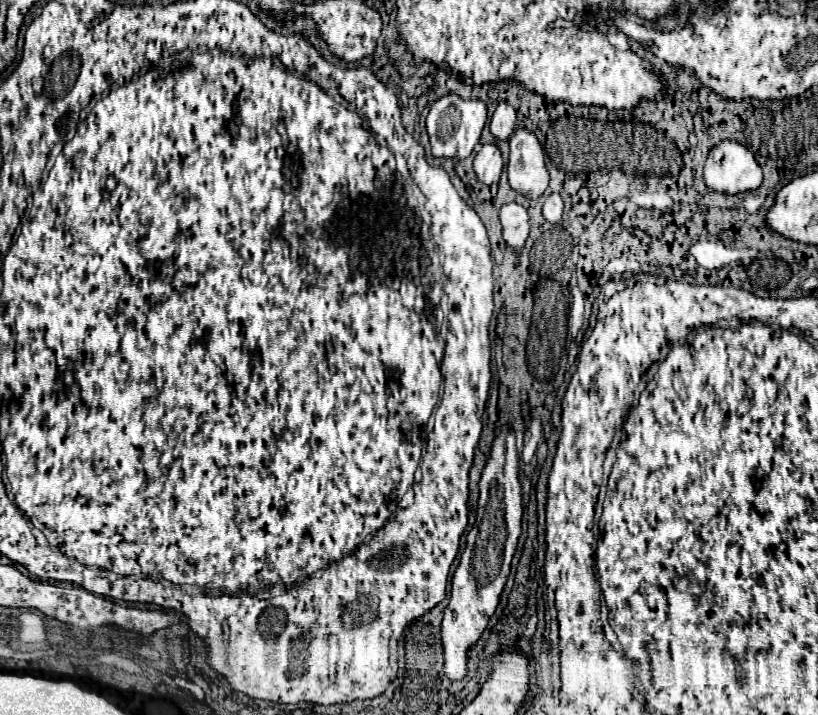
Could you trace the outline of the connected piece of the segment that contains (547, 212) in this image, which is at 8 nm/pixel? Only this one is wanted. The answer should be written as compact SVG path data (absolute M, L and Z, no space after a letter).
M552 193L546 201L544 201L544 207L542 207L542 215L546 221L550 223L558 223L560 217L562 217L562 197L558 193Z

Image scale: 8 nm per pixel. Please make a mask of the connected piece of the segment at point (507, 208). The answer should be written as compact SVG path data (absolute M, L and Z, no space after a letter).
M516 201L502 205L500 221L502 221L504 241L514 249L522 249L530 231L530 217L526 207Z

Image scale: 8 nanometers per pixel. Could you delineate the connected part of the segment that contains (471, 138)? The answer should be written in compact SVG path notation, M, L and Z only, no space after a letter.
M456 93L440 97L430 105L430 113L426 117L426 131L430 135L432 155L458 159L468 157L480 139L484 123L486 123L486 105L480 99L462 99Z

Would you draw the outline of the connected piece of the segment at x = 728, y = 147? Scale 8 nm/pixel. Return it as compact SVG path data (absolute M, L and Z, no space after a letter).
M722 141L706 159L704 181L712 191L740 195L762 185L762 169L746 147L736 141Z

